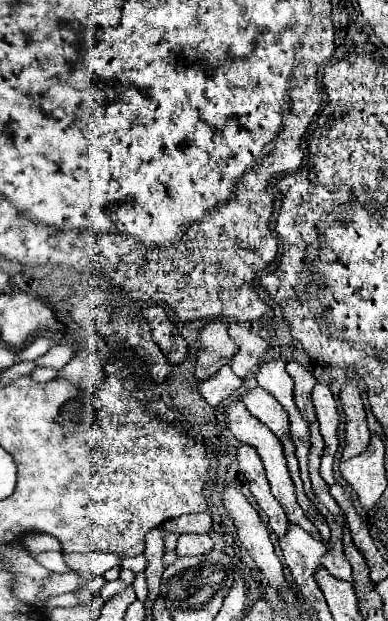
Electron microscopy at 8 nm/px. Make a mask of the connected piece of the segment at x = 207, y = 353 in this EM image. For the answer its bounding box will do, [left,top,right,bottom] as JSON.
[195,322,239,380]

